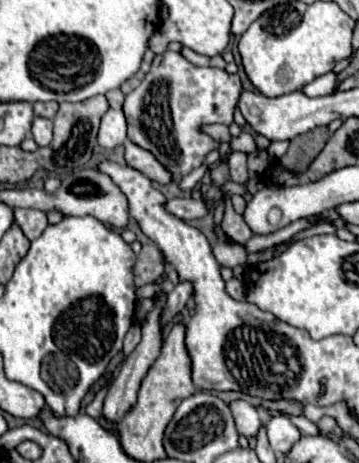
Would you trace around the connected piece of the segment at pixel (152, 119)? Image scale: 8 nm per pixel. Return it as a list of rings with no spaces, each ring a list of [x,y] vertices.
[[[166,50],[154,56],[152,68],[142,84],[132,90],[124,100],[124,116],[128,122],[128,138],[150,150],[174,176],[186,176],[198,168],[206,154],[218,144],[200,132],[202,124],[232,124],[242,84],[238,74],[228,74],[218,68],[202,68],[188,62],[180,52]]]

